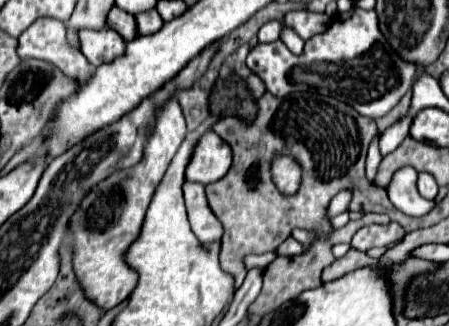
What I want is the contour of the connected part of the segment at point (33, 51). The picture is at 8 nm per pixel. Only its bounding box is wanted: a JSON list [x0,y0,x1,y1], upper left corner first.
[17,18,93,82]

